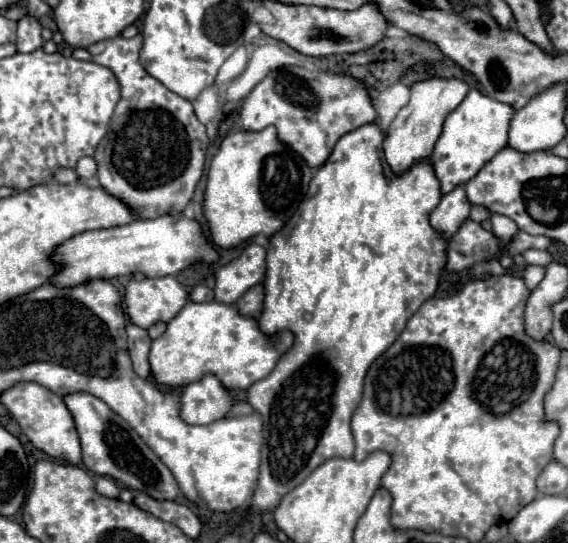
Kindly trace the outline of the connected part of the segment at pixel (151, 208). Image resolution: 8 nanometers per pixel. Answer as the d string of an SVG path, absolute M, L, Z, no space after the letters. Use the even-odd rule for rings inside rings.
M141 34L129 40L115 36L89 48L93 62L113 70L121 84L121 100L111 118L111 128L95 152L95 160L99 160L97 178L111 196L129 206L135 218L177 216L191 202L203 174L205 124L197 120L189 100L173 94L143 70L139 62L141 42Z

